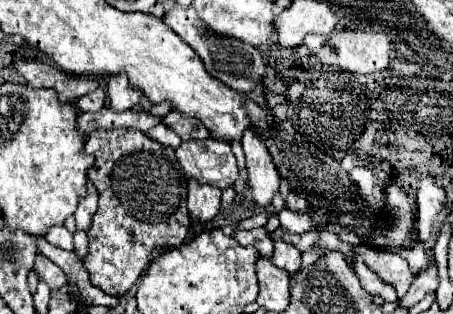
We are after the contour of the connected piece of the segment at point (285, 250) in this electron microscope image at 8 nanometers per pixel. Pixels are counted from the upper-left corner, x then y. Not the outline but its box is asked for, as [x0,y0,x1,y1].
[271,239,301,275]

